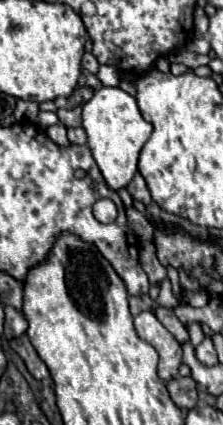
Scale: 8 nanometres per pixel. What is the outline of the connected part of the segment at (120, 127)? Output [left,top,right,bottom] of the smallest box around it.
[83,88,153,190]

